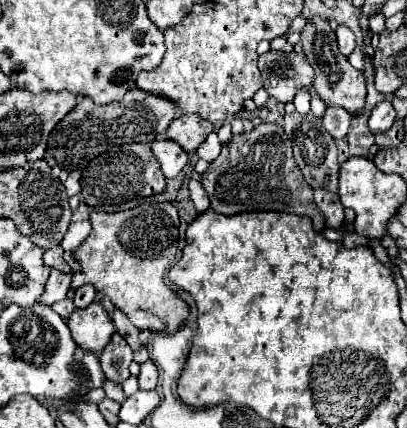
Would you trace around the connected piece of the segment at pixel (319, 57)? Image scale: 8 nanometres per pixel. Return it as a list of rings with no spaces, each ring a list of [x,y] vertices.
[[[314,16],[308,20],[308,24],[300,32],[300,40],[304,46],[304,54],[308,62],[314,68],[314,92],[326,102],[326,106],[340,106],[346,108],[350,114],[356,114],[364,108],[364,96],[366,96],[366,86],[364,86],[364,76],[360,70],[356,70],[346,56],[338,52],[336,44],[336,34],[332,32],[328,20]]]

